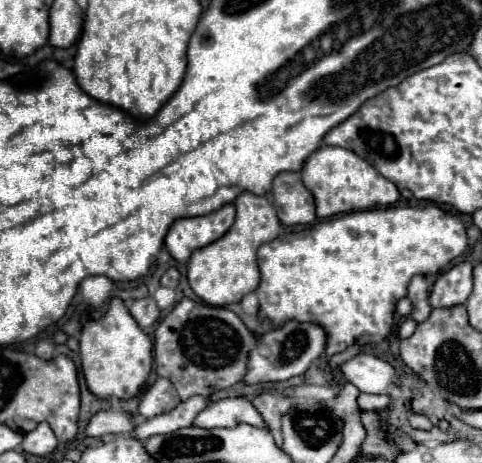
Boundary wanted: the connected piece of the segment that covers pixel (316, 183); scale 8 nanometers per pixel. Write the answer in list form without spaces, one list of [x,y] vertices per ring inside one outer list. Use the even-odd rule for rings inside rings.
[[[322,145],[318,153],[312,153],[310,161],[306,161],[302,169],[302,181],[306,189],[314,195],[318,219],[348,211],[392,205],[400,199],[400,193],[392,181],[386,181],[386,177],[382,177],[366,159],[342,147]]]

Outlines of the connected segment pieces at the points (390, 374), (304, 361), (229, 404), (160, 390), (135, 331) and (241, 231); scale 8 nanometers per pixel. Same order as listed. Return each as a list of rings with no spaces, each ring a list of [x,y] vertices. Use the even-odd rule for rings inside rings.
[[[358,353],[350,361],[342,363],[340,371],[364,393],[386,395],[390,385],[394,385],[396,381],[394,367],[388,365],[384,359],[378,359],[368,353]]]
[[[286,321],[278,329],[264,333],[256,339],[256,347],[250,351],[248,373],[244,377],[246,383],[276,383],[286,381],[290,377],[302,375],[312,361],[316,361],[326,347],[326,331],[320,325],[300,323],[300,321]]]
[[[228,397],[214,401],[192,421],[194,427],[214,429],[214,427],[234,427],[238,423],[248,425],[266,425],[254,405],[244,397]]]
[[[158,377],[142,395],[140,395],[140,407],[138,413],[144,417],[154,417],[160,413],[168,413],[170,409],[174,409],[180,403],[180,397],[174,389],[174,385],[164,379]]]
[[[112,297],[102,317],[82,317],[80,359],[86,383],[94,395],[98,395],[100,399],[112,395],[118,399],[128,399],[134,397],[148,379],[148,373],[152,369],[152,341],[134,321],[124,301]]]
[[[246,191],[236,197],[234,207],[236,207],[234,225],[218,241],[196,249],[188,261],[188,283],[192,291],[204,303],[214,305],[214,307],[238,303],[244,295],[256,291],[258,281],[260,281],[256,251],[262,243],[276,239],[282,229],[268,197],[260,197]]]

